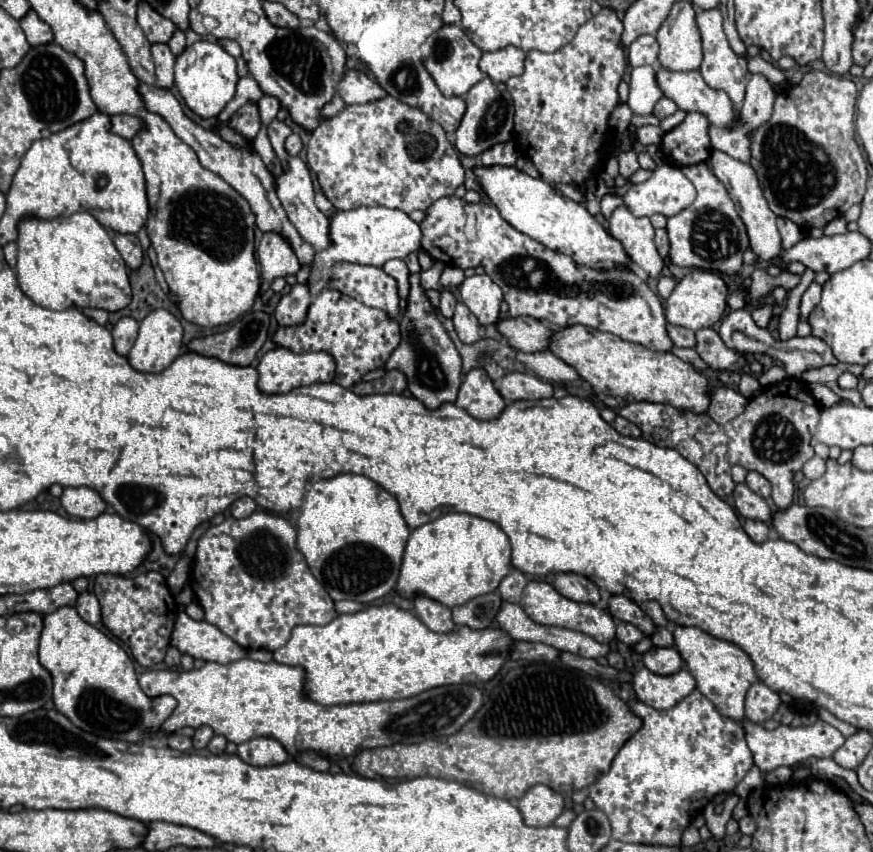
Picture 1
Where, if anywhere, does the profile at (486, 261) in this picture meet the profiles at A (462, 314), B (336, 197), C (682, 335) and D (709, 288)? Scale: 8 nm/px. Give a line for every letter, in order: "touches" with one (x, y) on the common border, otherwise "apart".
A: apart
B: touches (438, 199)
C: touches (668, 335)
D: touches (664, 312)

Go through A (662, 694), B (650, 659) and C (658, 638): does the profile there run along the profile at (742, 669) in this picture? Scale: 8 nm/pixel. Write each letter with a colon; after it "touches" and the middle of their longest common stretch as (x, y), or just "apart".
A: touches (692, 676)
B: touches (680, 656)
C: touches (673, 637)

